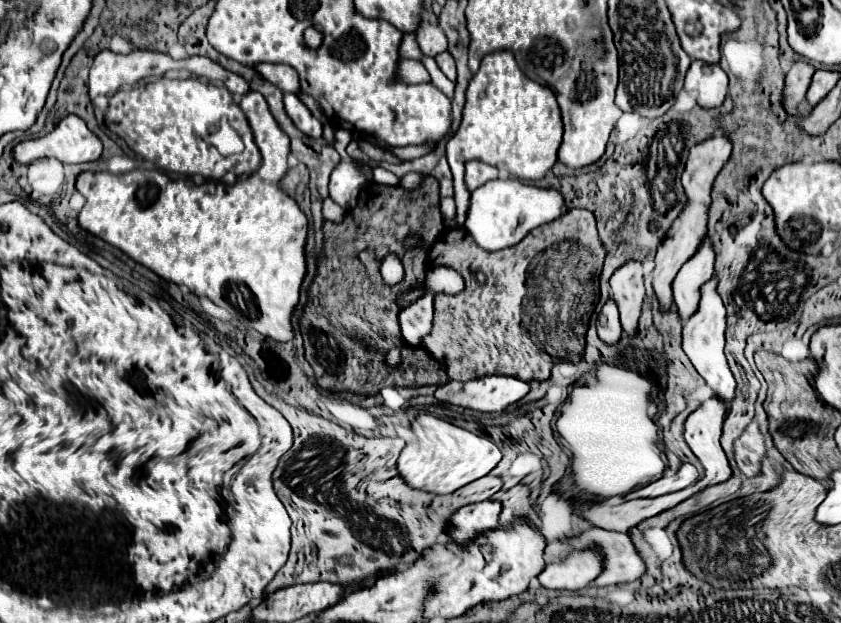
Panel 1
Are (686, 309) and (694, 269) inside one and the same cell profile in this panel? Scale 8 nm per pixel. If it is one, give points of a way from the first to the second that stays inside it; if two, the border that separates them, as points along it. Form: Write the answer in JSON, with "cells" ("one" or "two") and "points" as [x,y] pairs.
{"cells":"one","points":[[688,289]]}

